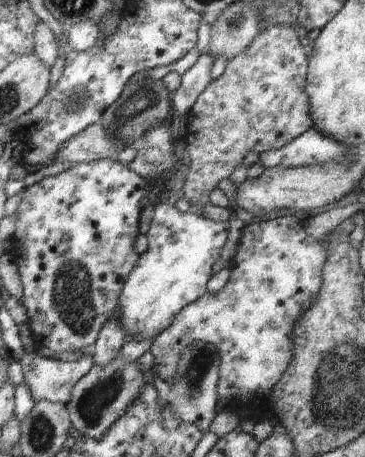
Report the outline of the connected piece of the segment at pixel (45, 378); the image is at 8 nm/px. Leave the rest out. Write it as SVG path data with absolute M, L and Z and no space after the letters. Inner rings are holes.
M91 349L75 362L64 362L35 352L25 352L18 362L33 402L46 400L53 404L67 404L71 400L73 386L95 364Z

